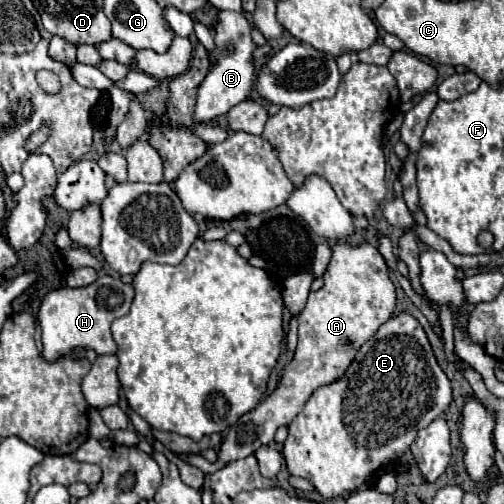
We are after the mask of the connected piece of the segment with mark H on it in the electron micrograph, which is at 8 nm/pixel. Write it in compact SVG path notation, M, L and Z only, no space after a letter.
M99 277L93 285L83 287L83 289L55 289L51 293L47 293L47 297L43 299L37 319L41 325L41 337L43 337L43 357L47 361L55 361L59 359L59 355L75 349L75 347L83 347L83 349L93 349L97 355L105 355L105 353L115 353L117 345L111 337L111 323L125 315L131 307L131 301L135 297L133 285L125 285L119 277Z

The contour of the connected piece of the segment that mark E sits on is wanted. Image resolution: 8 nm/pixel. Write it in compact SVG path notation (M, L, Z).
M397 313L389 317L389 321L385 321L379 331L369 341L365 341L365 345L361 345L345 375L317 389L305 403L303 411L291 421L289 437L283 443L287 469L295 477L311 481L315 489L327 499L355 491L367 479L371 479L381 465L399 459L415 441L417 431L441 417L449 409L451 401L451 383L433 355L425 329L409 313Z

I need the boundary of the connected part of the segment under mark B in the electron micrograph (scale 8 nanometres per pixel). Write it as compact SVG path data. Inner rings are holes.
M221 11L219 13L219 23L215 27L215 65L203 79L199 93L197 93L197 105L193 119L195 123L209 123L217 119L219 115L225 115L233 105L241 103L247 99L249 91L253 89L255 81L255 69L253 69L253 53L255 45L251 41L251 23L243 13L235 11Z

